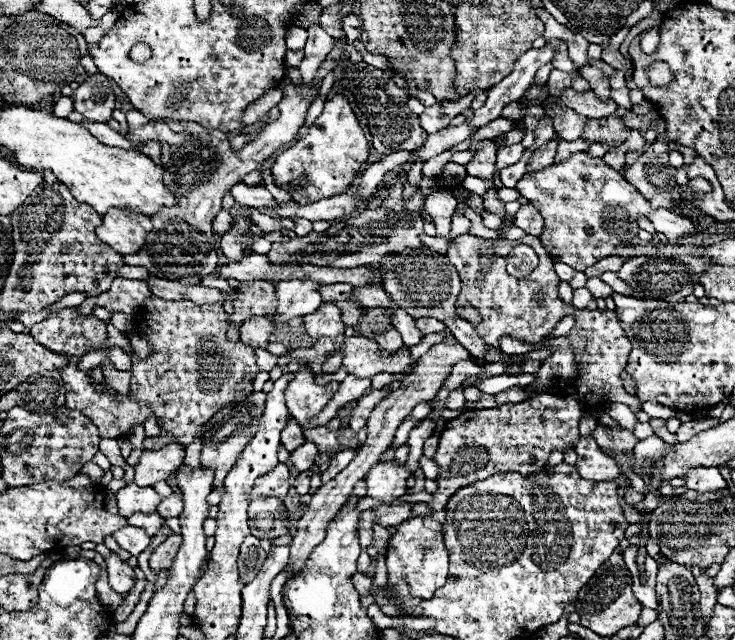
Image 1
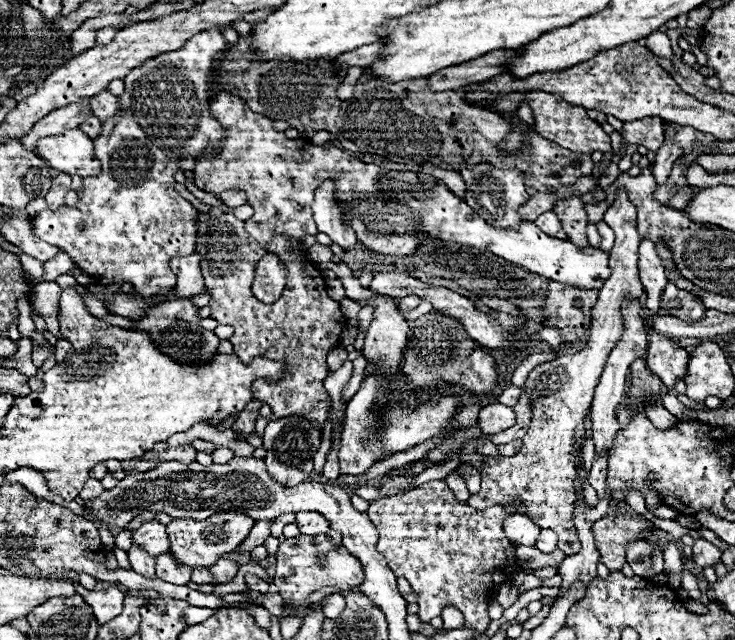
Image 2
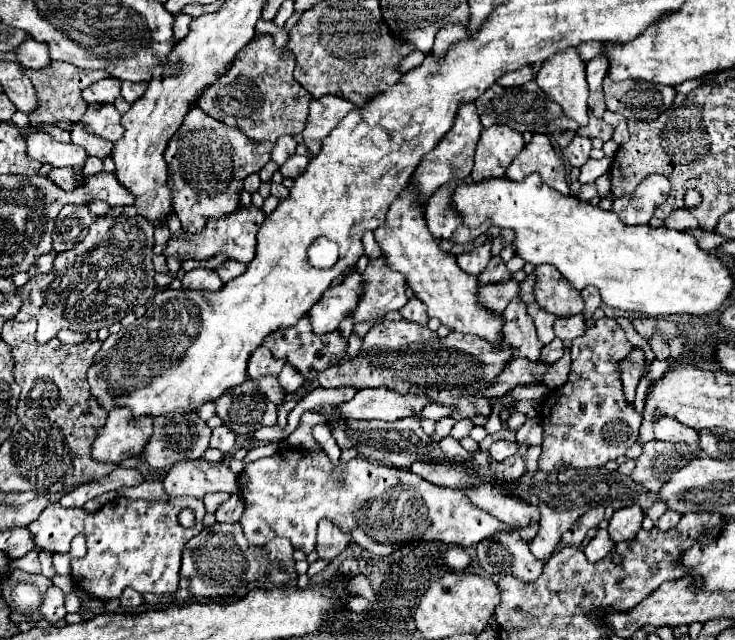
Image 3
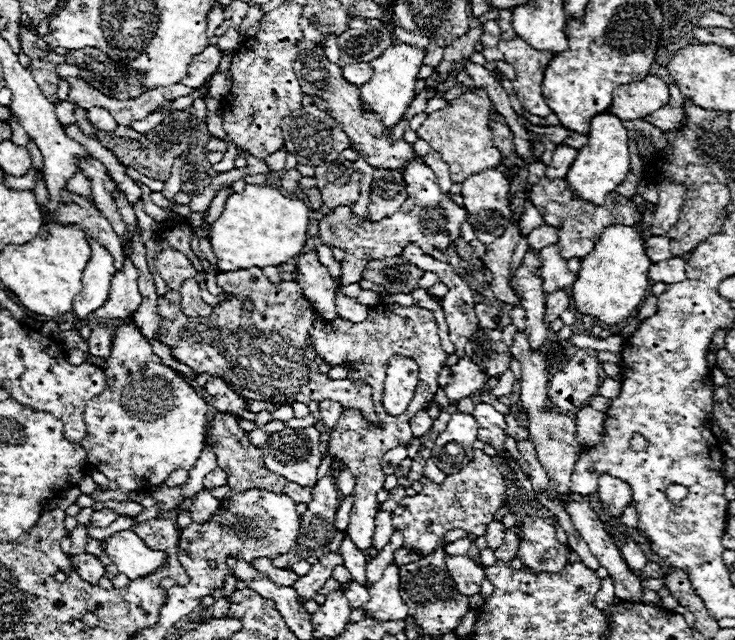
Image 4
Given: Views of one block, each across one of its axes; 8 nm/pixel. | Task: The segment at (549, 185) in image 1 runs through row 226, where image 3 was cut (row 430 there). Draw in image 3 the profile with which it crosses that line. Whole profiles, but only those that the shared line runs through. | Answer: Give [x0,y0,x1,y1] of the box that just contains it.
[538,318,702,472]

